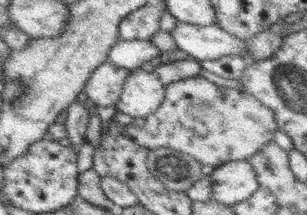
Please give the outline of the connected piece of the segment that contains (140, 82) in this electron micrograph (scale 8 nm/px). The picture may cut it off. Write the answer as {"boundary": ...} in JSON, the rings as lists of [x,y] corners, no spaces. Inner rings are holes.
{"boundary":[[[138,68],[127,76],[115,107],[118,113],[127,113],[133,118],[145,117],[155,112],[164,99],[165,85],[155,71]]]}

